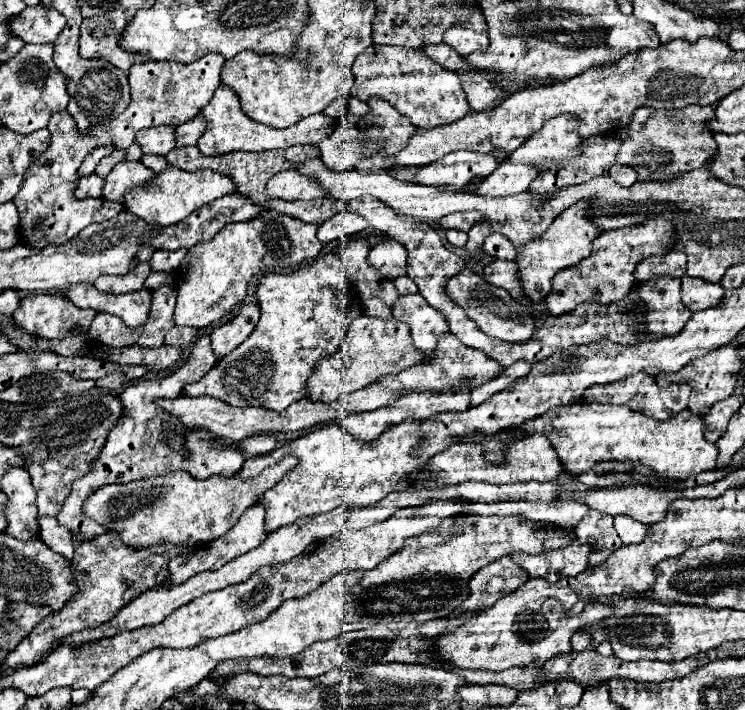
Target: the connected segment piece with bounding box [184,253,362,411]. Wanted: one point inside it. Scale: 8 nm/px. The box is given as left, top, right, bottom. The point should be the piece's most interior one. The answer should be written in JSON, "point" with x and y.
{"point":[305,315]}

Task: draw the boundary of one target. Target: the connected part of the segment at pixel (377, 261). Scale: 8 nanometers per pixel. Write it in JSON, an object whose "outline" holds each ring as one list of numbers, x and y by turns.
{"outline":[[394,239,374,245,368,253,368,261,388,279,406,275,406,249]]}

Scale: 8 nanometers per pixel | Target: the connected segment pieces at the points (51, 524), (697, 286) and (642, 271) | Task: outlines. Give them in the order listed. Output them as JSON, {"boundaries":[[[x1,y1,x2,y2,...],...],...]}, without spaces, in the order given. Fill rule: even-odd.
{"boundaries":[[[40,517,38,519,38,525,40,525,40,537,42,541,58,551,58,553,64,553,66,557,72,557,74,555,74,541,72,541,72,535,66,533,54,517]],[[682,277,682,301,690,311,704,311,716,307,724,297,724,287,720,283,708,283,696,277]],[[668,251,666,255,648,257,636,267,634,277,636,281,648,281,656,275,670,275,670,277,682,277,686,273,686,255,678,251]]]}

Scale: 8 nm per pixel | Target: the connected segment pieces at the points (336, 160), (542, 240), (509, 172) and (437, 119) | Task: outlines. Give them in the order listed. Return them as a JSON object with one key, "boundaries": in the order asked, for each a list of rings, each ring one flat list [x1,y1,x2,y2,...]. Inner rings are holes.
{"boundaries":[[[344,121,332,135,318,143,320,159,328,169,352,171,364,155,374,155,380,145,366,143,360,145,360,131,356,123]],[[588,201,574,203,572,207,564,209,540,237,528,241,524,247,518,247,518,255,516,255,518,275,520,275,526,297,530,297,532,301,546,297,552,291,552,279,558,271,562,271,566,267,574,267,584,257,590,255,592,239,596,235,600,235,602,231,598,227,594,227,594,223,590,223,588,207,590,207]],[[510,161,498,165,498,169,484,177,484,181,474,189,474,193,484,197,508,197,528,191,530,183,538,179,540,171,528,165,514,165]],[[370,45,360,53,354,61,354,87,350,95,360,101,366,101,372,95,382,97,406,115,414,127,424,129,454,123,470,111,458,73,440,67,440,63,432,61,422,49,394,45]]]}

